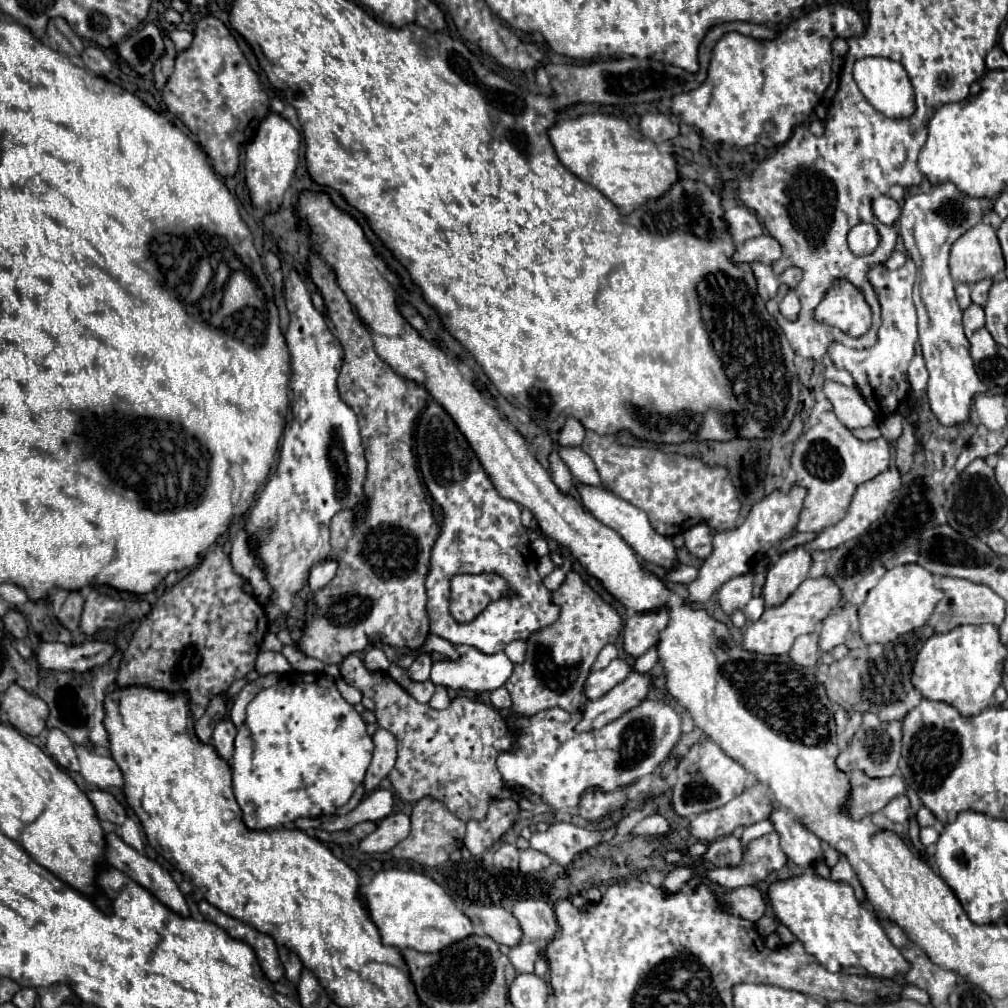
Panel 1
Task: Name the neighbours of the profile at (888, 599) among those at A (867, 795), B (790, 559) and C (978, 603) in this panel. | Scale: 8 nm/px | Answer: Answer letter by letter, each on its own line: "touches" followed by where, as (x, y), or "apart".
A: apart
B: apart
C: touches (936, 603)

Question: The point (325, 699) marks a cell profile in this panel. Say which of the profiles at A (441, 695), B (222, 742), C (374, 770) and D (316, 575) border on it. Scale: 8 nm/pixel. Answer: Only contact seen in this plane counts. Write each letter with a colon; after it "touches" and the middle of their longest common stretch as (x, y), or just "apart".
A: apart
B: touches (233, 744)
C: touches (370, 761)
D: apart

